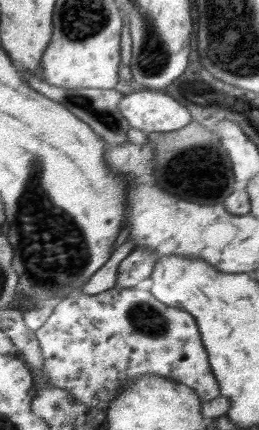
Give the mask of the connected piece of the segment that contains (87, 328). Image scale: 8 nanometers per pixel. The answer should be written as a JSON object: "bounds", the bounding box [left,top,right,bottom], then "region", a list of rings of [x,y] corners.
{"bounds":[35,286,221,412],"region":[[[116,286],[112,287],[110,290],[105,290],[100,294],[77,296],[70,294],[68,297],[63,297],[62,300],[55,303],[55,309],[47,318],[46,322],[35,330],[35,335],[40,346],[40,351],[42,352],[42,359],[44,359],[44,373],[48,374],[50,383],[53,384],[54,387],[67,390],[71,394],[73,400],[76,400],[76,403],[79,403],[80,405],[96,407],[102,410],[102,412],[106,412],[108,403],[112,403],[112,400],[114,400],[115,396],[121,392],[121,388],[128,383],[128,380],[142,377],[142,375],[156,375],[189,386],[196,391],[196,394],[200,397],[200,402],[203,404],[221,396],[220,387],[218,386],[218,383],[216,383],[216,380],[214,380],[214,374],[212,374],[208,356],[205,347],[203,346],[202,339],[200,338],[196,320],[190,316],[189,312],[160,302],[157,298],[152,296],[152,293],[149,290],[146,290],[141,286],[127,289]]]}

